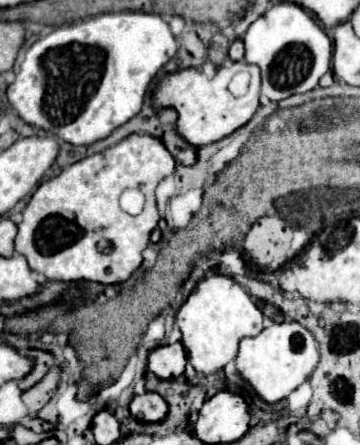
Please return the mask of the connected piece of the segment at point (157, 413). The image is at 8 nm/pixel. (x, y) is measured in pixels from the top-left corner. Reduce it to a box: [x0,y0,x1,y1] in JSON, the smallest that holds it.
[131,392,167,422]

